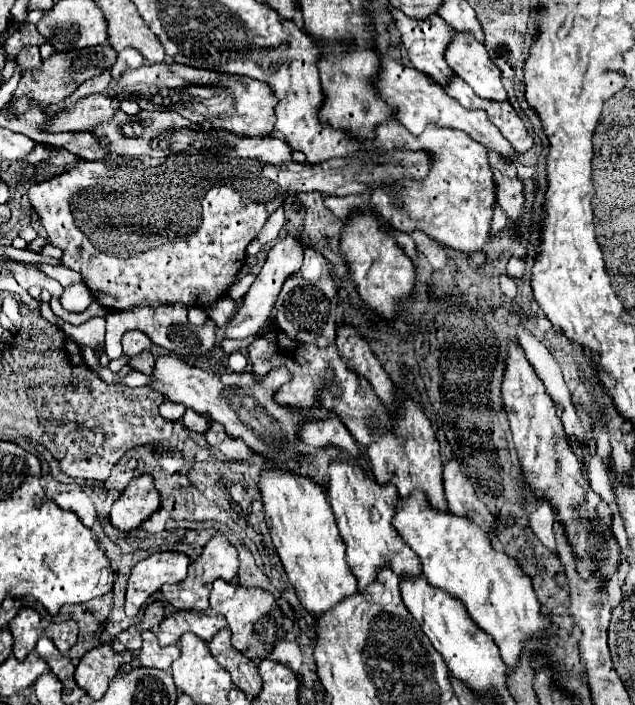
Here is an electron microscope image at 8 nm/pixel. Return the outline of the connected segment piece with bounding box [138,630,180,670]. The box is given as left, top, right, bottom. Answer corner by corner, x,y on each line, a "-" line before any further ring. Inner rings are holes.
144,630
142,632
142,648
138,652
138,660
142,666
150,666
150,668
160,668
160,670
168,670
172,666
172,662
180,656
180,650
176,646
166,646
162,648
154,636
154,632

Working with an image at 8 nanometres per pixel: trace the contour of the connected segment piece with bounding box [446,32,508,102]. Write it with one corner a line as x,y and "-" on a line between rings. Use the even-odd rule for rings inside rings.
456,32
446,48
446,62
480,98
496,102
508,100
500,68
488,56
484,44
476,42
470,34

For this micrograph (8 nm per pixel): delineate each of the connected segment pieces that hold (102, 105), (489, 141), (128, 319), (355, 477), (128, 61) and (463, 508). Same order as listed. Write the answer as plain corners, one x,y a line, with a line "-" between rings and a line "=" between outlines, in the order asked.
92,94
88,98
78,100
70,110
56,114
48,130
50,132
94,130
98,124
112,120
118,110
120,102
116,98
108,98
104,94
=
380,56
382,68
380,68
380,80
378,80
378,92
382,94
382,98
386,102
390,102
392,106
398,108
398,120
414,134
422,134
422,130
428,124
440,126
440,128
454,128
454,130
462,130
466,132
472,140
480,142
482,146
486,146
492,152
498,152
506,162
514,162
516,152
510,146
510,142
500,134
500,130
486,118
484,110
466,110
462,108
454,98
450,98
442,86
438,82
434,82
434,78
430,78
424,72
418,72
410,66
402,66
400,62
388,58
388,56
=
138,306
138,310
128,312
108,312
106,324
120,326
120,330
142,330
156,346
170,350
176,356
202,356
216,346
216,324
206,322
206,326
194,326
186,318
186,306
158,306
158,310
150,310
148,306
=
346,462
330,464
328,500
336,516
340,536
346,544
346,560
352,574
358,580
358,590
368,592
368,586
376,580
382,568
390,568
400,580
412,580
422,576
422,564
418,554
402,540
392,526
392,518
400,504
400,496
392,486
378,486
360,466
=
124,50
124,52
120,52
120,54
118,54
118,62
116,62
114,68
112,68
112,80
110,80
110,84
106,86
106,92
104,92
104,94
114,94
120,76
122,76
126,70
140,68
142,64
144,64
144,58
142,58
142,54
138,54
138,50
=
456,460
444,464
444,490
452,514
472,520
476,520
478,516
490,516
490,510
476,498
474,486
468,478
464,478

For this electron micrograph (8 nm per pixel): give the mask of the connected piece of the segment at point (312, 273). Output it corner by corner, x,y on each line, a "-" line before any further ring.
306,248
304,264
298,272
286,278
276,306
274,306
274,324
284,330
290,338
300,338
306,344
314,344
318,348
330,346
336,340
338,330
338,288
336,280
328,270
328,262
316,250

